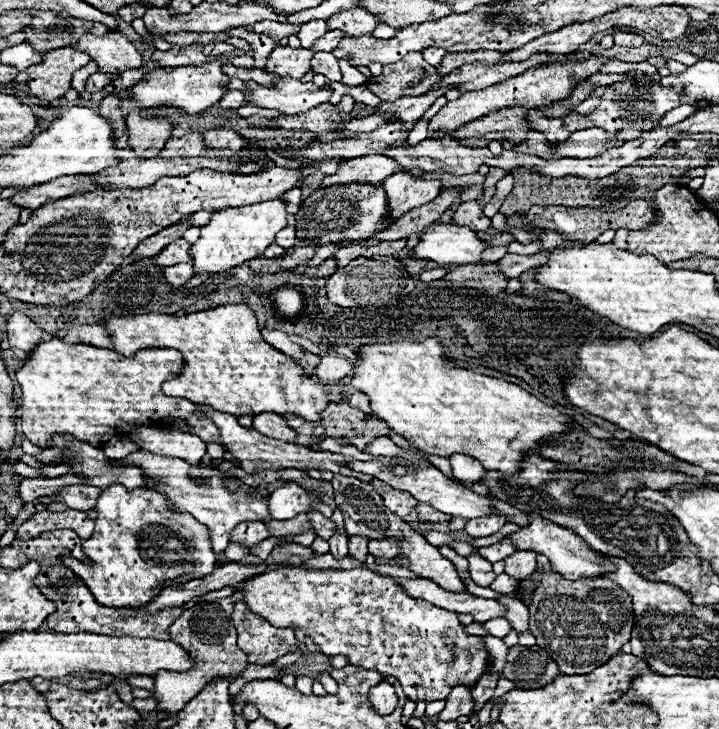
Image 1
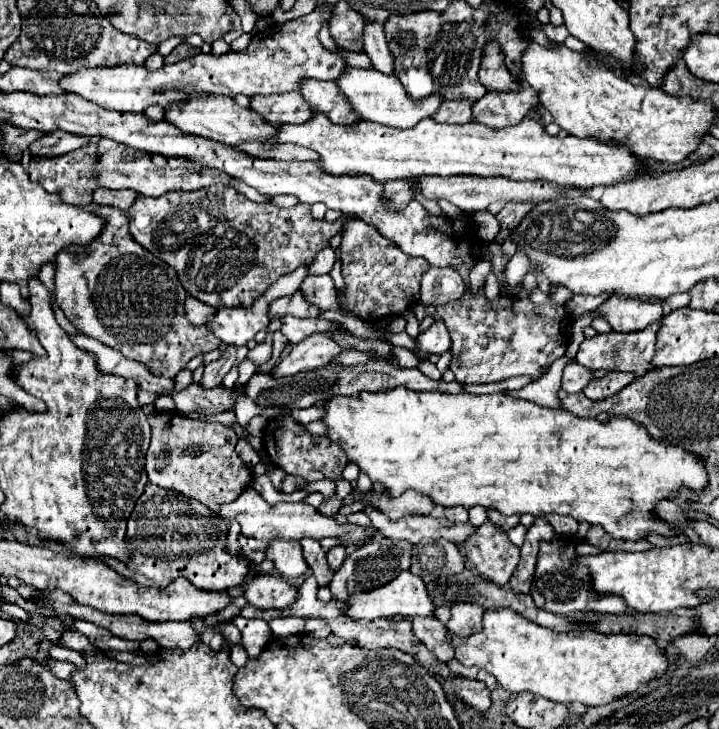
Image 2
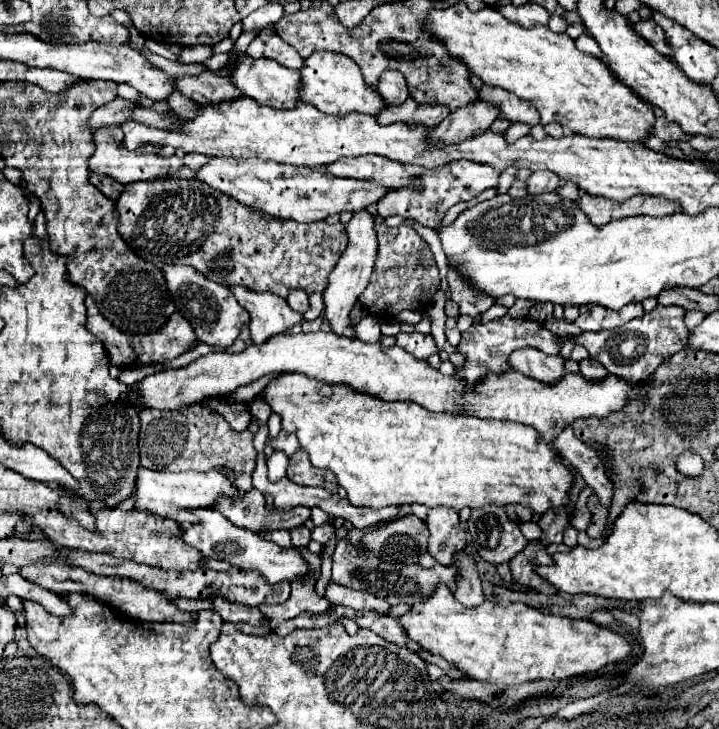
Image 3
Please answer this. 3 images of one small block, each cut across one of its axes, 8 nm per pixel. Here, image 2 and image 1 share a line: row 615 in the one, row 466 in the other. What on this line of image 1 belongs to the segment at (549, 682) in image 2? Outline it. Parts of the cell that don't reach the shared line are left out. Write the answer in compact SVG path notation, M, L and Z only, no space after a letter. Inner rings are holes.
M438 336L364 344L356 354L358 358L354 360L350 386L370 398L370 408L376 418L388 422L388 426L396 434L406 436L426 454L450 456L456 452L464 452L478 458L486 470L516 474L520 470L518 462L522 460L524 452L536 448L538 440L552 440L552 436L570 430L570 416L560 414L556 408L540 402L520 386L504 382L500 378L476 374L466 368L450 368L450 358L446 356L444 342Z

